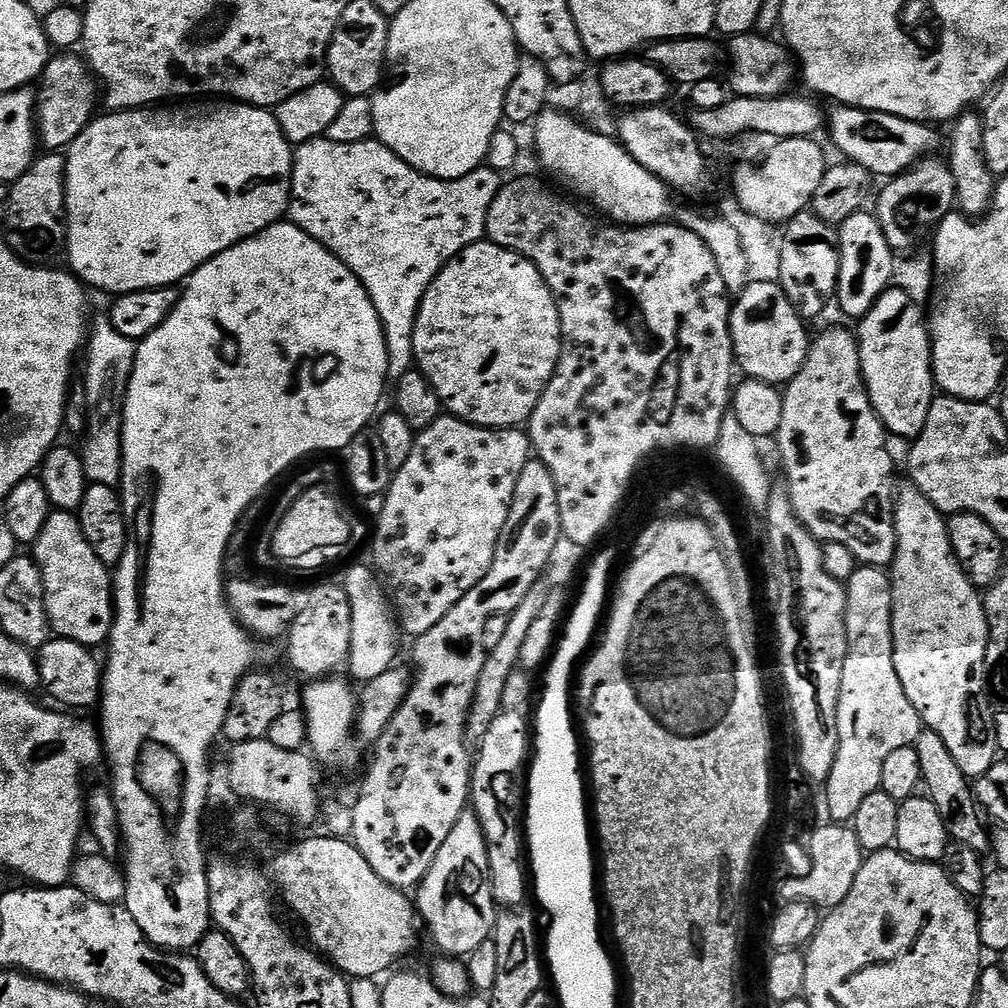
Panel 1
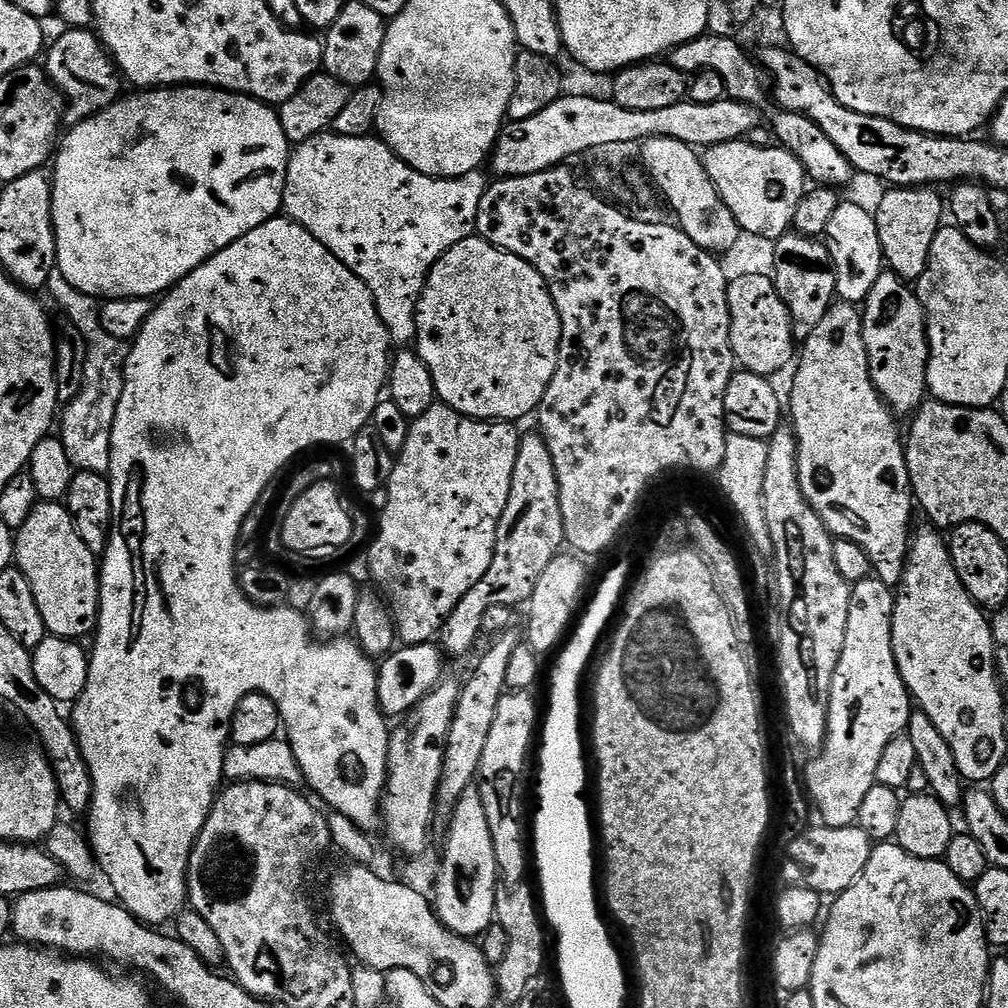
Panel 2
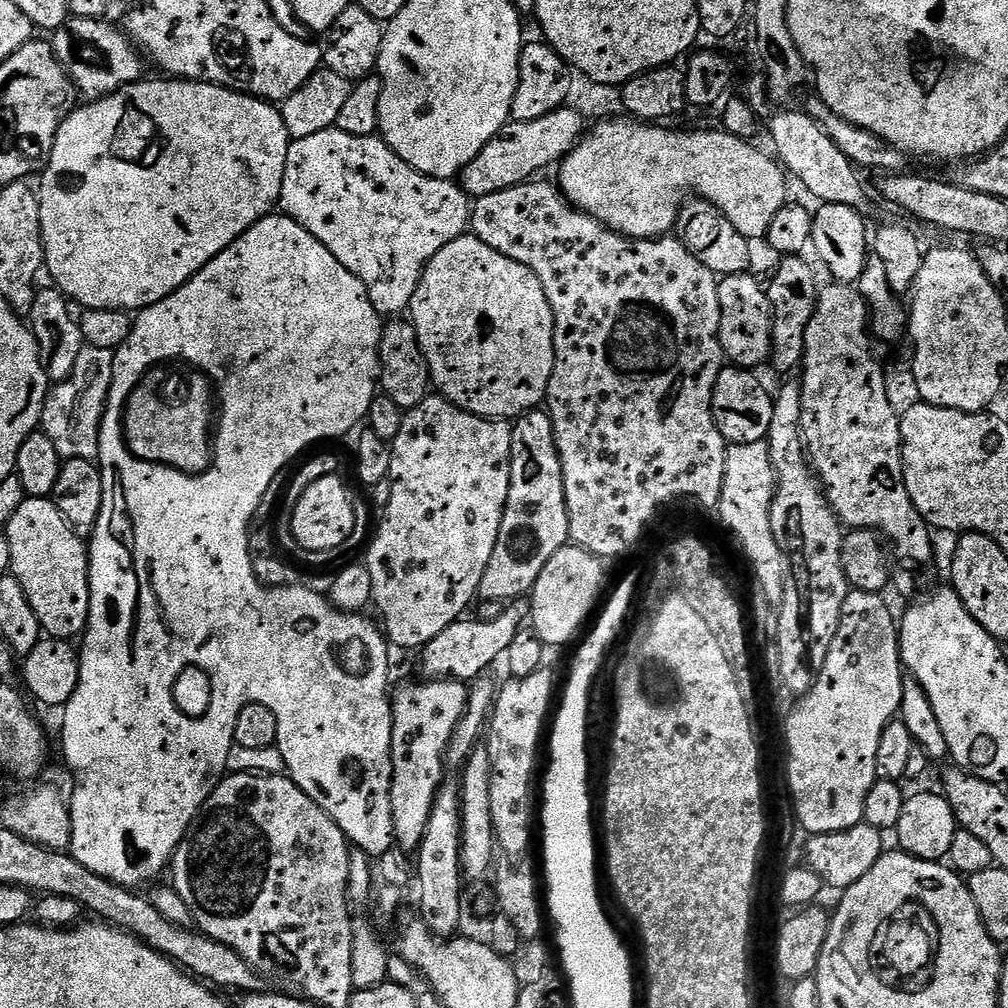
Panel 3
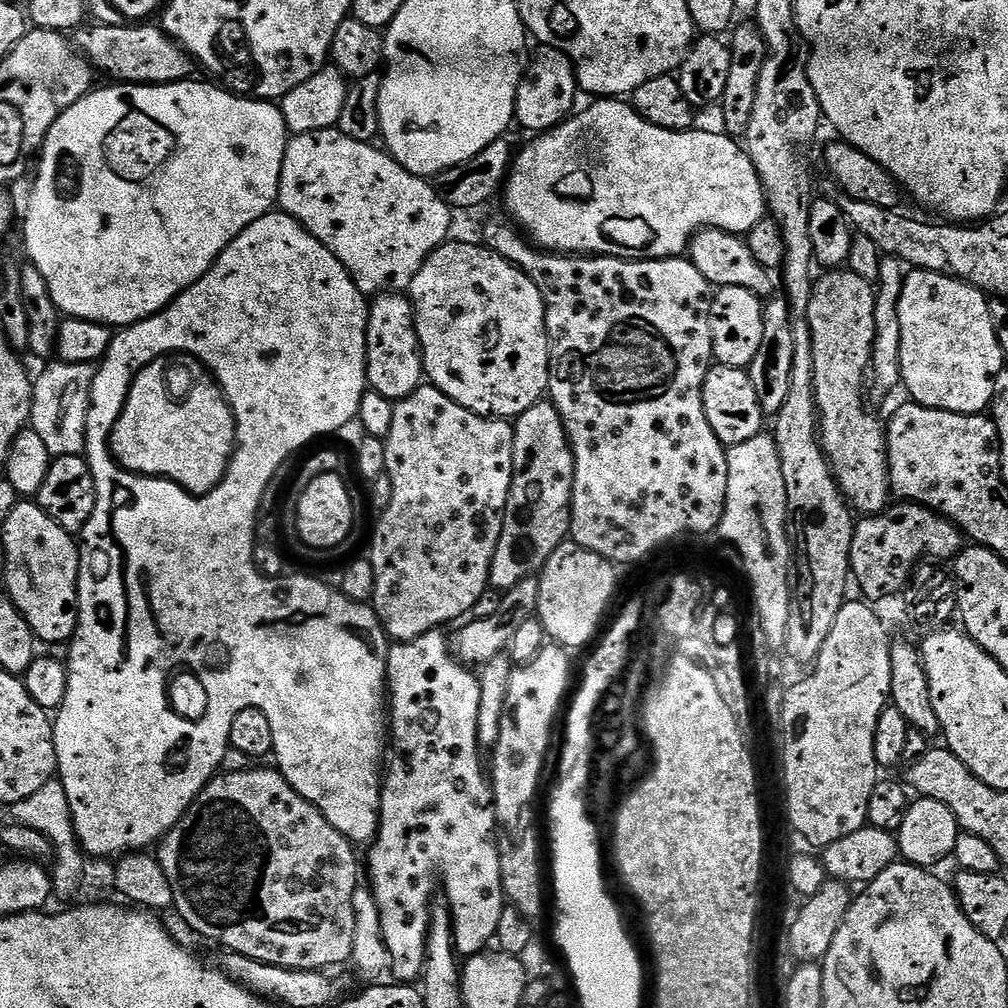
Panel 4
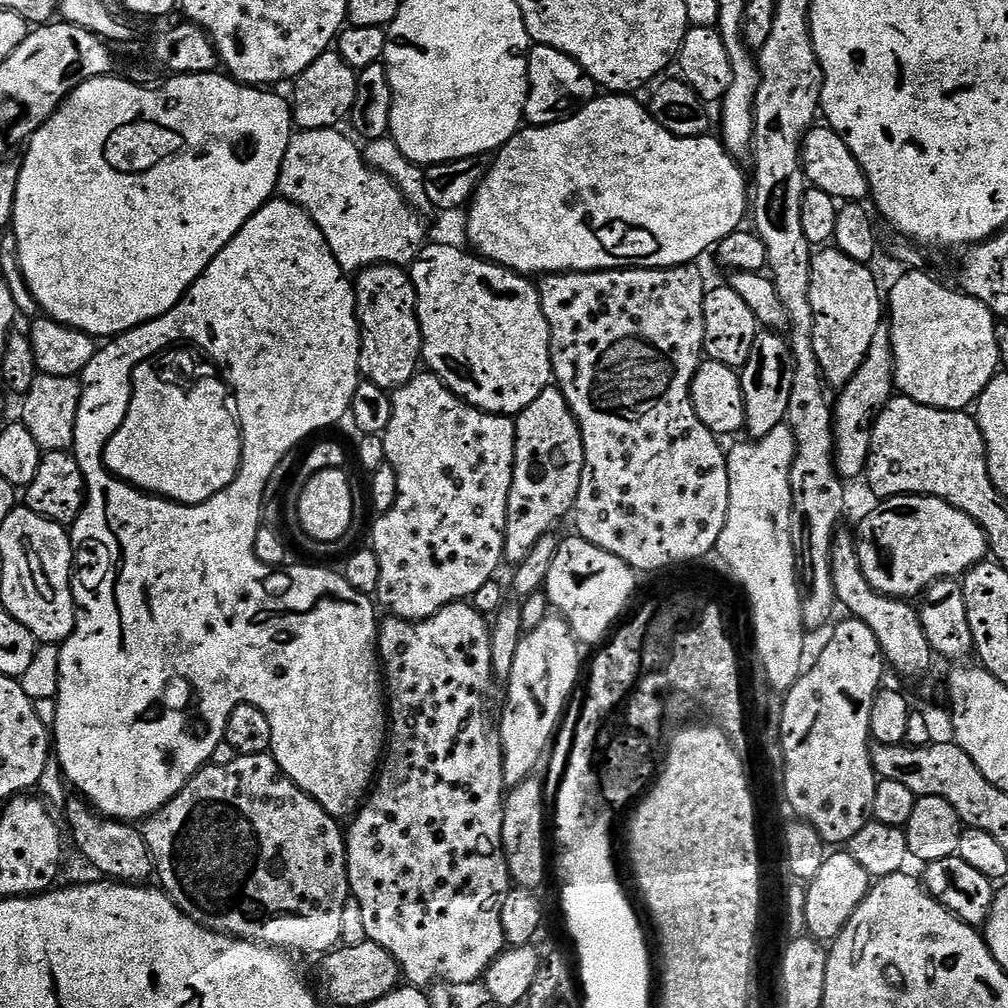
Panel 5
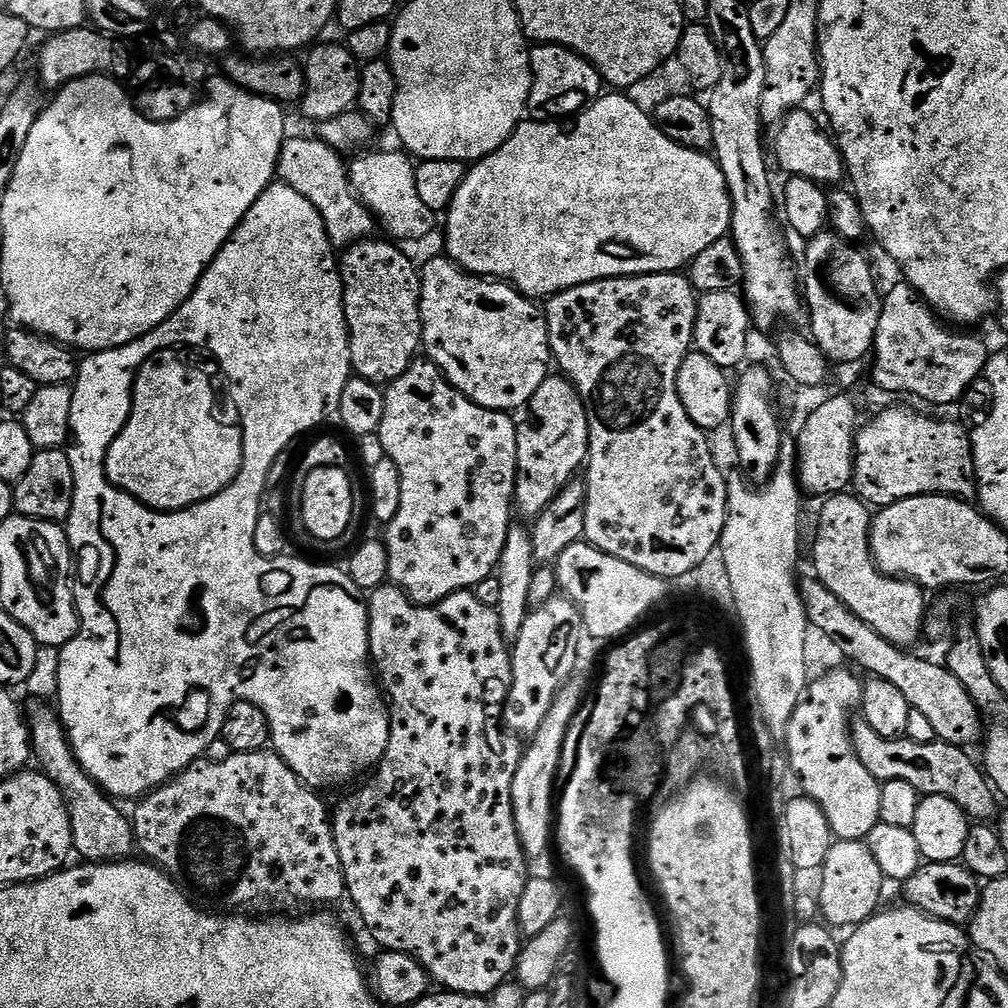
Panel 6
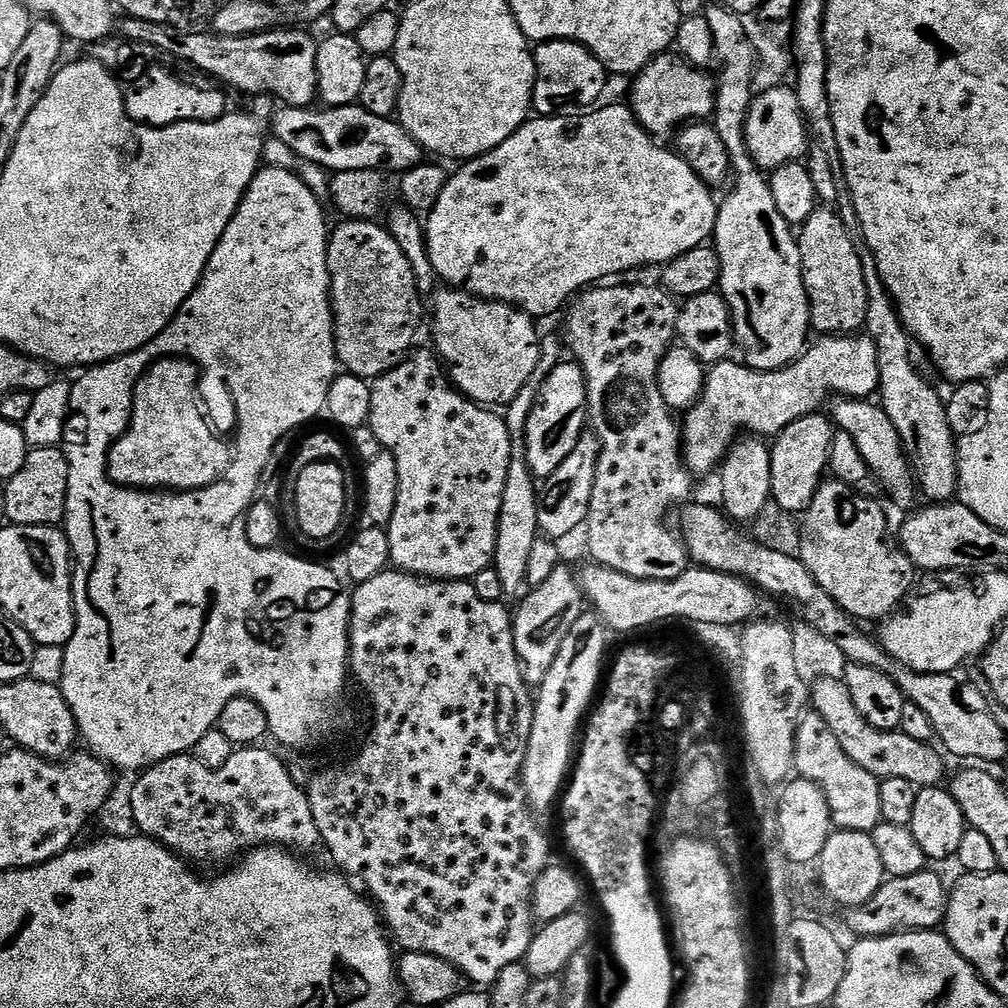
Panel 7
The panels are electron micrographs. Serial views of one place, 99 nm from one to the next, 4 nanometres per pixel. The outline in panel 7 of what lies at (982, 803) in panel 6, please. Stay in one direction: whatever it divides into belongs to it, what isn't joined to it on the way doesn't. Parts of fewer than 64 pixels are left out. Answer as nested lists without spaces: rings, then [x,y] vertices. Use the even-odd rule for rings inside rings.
[[[817,679],[810,688],[810,704],[815,715],[821,716],[830,730],[834,730],[834,738],[838,738],[848,757],[862,766],[862,770],[874,774],[877,780],[906,778],[906,782],[916,785],[917,789],[930,788],[943,781],[940,779],[944,776],[945,757],[939,751],[936,753],[931,743],[918,742],[902,731],[883,732],[870,726],[870,722],[858,714],[858,706],[854,706],[854,698],[850,698],[850,690],[843,679]]]

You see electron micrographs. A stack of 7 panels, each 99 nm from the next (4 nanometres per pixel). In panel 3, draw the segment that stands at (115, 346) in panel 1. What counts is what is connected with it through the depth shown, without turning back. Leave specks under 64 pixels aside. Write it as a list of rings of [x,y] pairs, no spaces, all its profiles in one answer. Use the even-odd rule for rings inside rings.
[[[85,346],[78,356],[73,373],[49,391],[40,423],[50,442],[54,442],[54,450],[58,450],[61,461],[97,459],[104,404],[110,394],[115,357],[115,352],[110,350]]]

